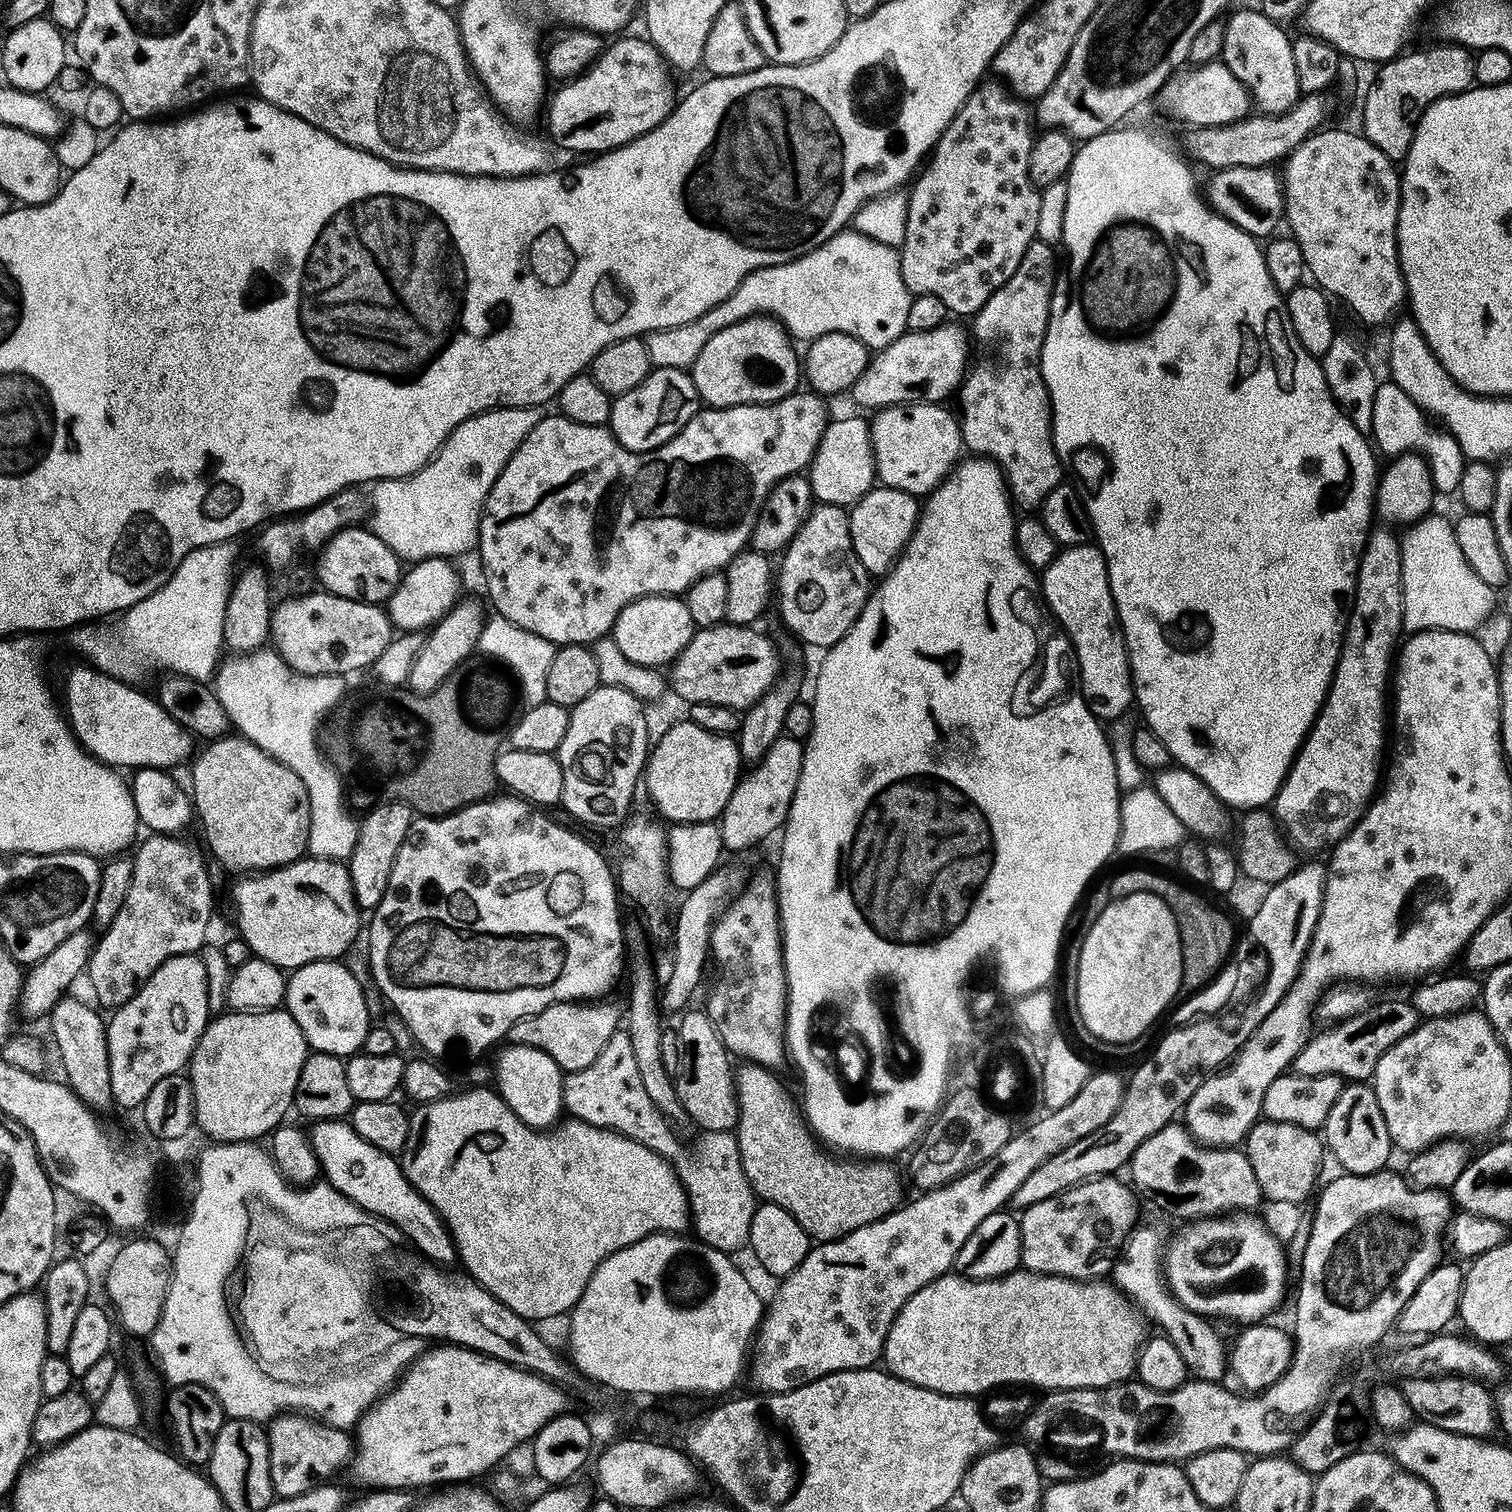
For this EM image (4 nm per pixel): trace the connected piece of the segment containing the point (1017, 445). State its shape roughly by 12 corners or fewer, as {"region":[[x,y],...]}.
{"region":[[1034,239],[974,317],[960,439],[1017,509],[1066,476],[1042,346],[1058,252]]}

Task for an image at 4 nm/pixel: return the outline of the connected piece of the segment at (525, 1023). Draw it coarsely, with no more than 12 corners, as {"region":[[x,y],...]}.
{"region":[[608,1002],[551,1004],[508,1032],[567,1074],[618,1031]]}

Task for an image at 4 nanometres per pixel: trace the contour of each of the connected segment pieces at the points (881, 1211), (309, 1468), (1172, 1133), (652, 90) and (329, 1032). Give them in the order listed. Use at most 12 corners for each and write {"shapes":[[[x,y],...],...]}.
{"shapes":[[[775,1071],[734,1072],[745,1176],[816,1242],[899,1208],[895,1163],[825,1150]],[[299,1411],[267,1425],[277,1497],[349,1463],[343,1428]],[[1180,1122],[1134,1150],[1131,1183],[1180,1222],[1262,1204],[1236,1146]],[[621,35],[546,100],[548,132],[599,154],[678,103],[670,65]],[[339,959],[295,969],[283,1007],[312,1052],[341,1058],[370,1029],[360,980]]]}

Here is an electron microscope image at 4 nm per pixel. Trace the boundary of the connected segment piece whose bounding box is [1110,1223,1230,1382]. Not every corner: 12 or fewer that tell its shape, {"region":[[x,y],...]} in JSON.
{"region":[[1141,1223],[1112,1266],[1117,1288],[1182,1354],[1197,1380],[1223,1381],[1211,1319],[1172,1296],[1166,1235]]}

